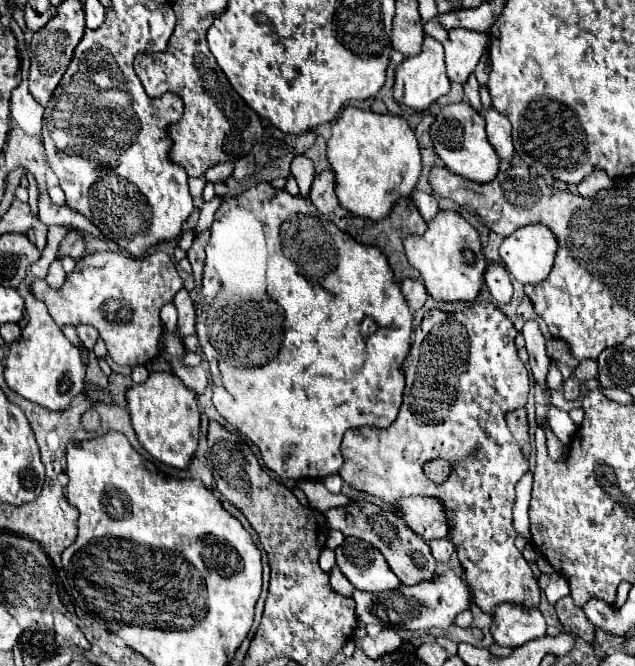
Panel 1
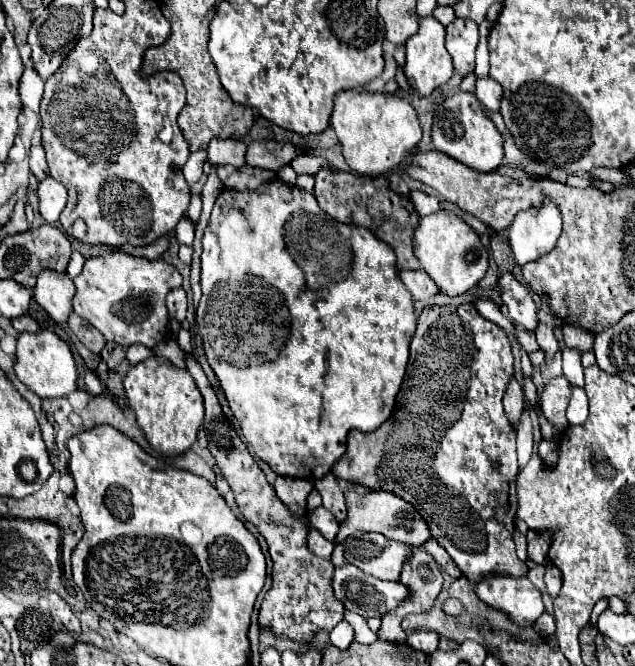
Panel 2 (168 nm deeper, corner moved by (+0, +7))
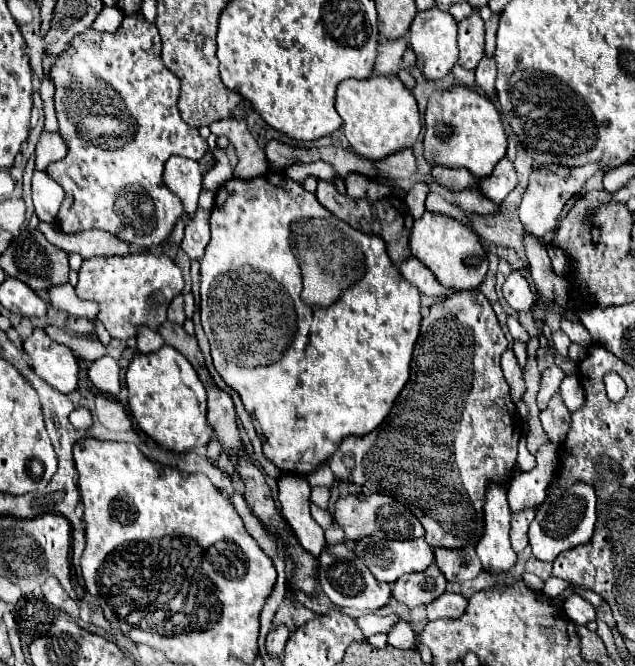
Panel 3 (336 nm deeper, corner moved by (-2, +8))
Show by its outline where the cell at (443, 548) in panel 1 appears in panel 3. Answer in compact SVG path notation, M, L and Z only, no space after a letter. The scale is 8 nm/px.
M475 547L467 549L433 549L435 551L435 563L451 583L463 583L469 579L475 579L483 565L475 553Z

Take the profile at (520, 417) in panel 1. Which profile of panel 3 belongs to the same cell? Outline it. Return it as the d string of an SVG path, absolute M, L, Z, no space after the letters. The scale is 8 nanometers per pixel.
M507 349L501 355L501 367L503 367L505 379L507 379L509 387L511 387L511 399L517 403L525 393L525 383L523 383L523 371L521 371L517 359L515 359L513 349Z

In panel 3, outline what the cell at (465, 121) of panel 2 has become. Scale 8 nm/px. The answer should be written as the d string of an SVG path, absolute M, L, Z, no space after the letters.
M463 85L431 93L425 111L425 127L423 157L431 167L459 167L471 171L477 179L485 179L505 157L507 135L503 131L497 107L489 97L483 97L481 93Z

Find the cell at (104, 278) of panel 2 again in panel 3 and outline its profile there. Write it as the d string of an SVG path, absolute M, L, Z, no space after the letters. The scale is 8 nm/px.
M131 253L119 257L85 259L79 269L77 295L99 303L97 319L105 325L111 337L127 341L137 335L139 325L157 329L167 319L167 307L173 297L183 291L181 269L167 255Z

